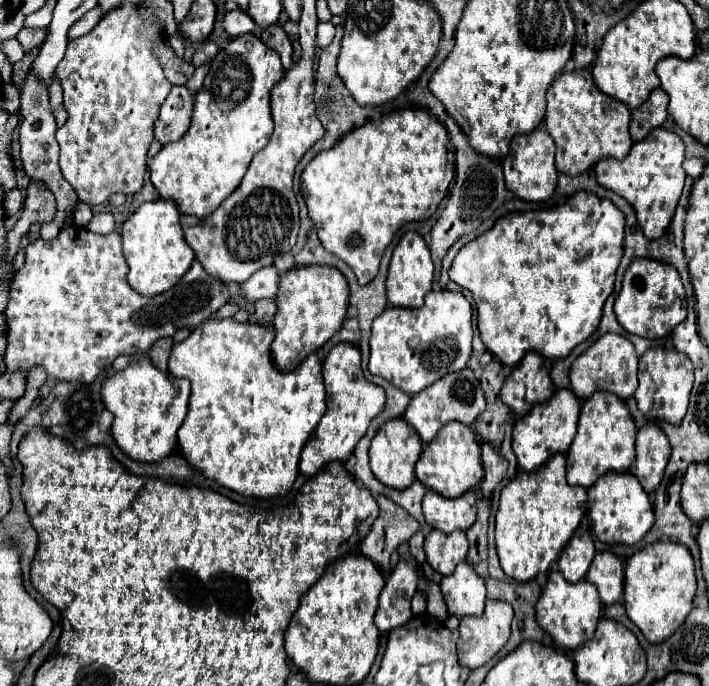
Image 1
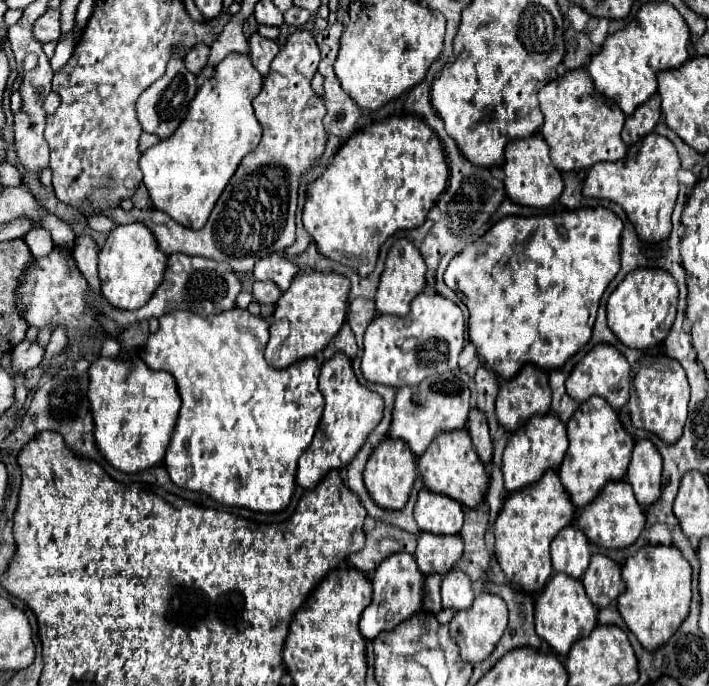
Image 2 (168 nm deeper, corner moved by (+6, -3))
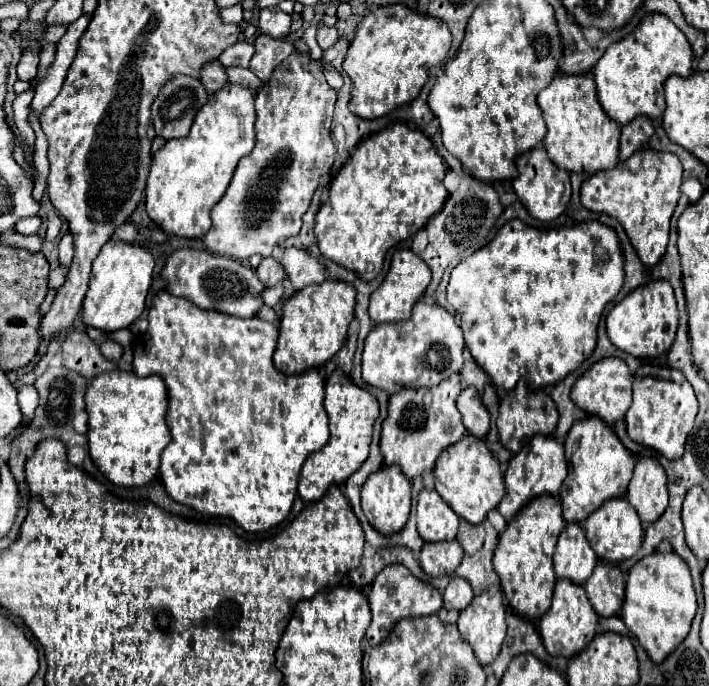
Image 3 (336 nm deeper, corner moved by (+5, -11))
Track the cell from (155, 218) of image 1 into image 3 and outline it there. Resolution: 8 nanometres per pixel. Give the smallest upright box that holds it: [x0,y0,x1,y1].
[84,239,154,333]

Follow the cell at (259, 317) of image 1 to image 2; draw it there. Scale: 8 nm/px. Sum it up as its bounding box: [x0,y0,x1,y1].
[253,281,281,305]

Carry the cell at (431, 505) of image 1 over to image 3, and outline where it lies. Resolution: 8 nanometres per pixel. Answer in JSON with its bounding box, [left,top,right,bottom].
[418,491,458,541]

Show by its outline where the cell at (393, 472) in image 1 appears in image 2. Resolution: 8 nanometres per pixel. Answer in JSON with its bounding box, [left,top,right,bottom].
[363,437,417,511]

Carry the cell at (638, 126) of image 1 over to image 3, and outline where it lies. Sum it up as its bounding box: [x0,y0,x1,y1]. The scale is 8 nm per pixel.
[620,117,654,159]

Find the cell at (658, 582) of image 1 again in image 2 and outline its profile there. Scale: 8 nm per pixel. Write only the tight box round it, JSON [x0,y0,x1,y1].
[617,545,691,651]

